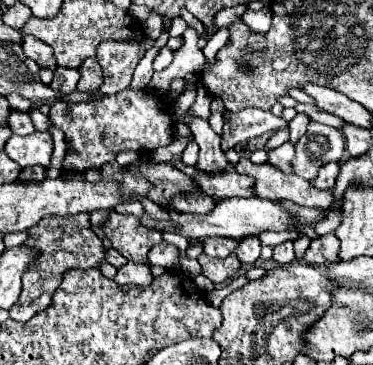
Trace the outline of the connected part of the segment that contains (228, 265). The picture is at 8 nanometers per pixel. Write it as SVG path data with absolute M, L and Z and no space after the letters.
M201 254L197 260L199 260L201 268L203 268L203 276L207 276L213 284L223 284L227 278L235 276L239 272L239 268L241 268L241 264L239 264L235 254L229 254L223 260L207 258L205 254Z

